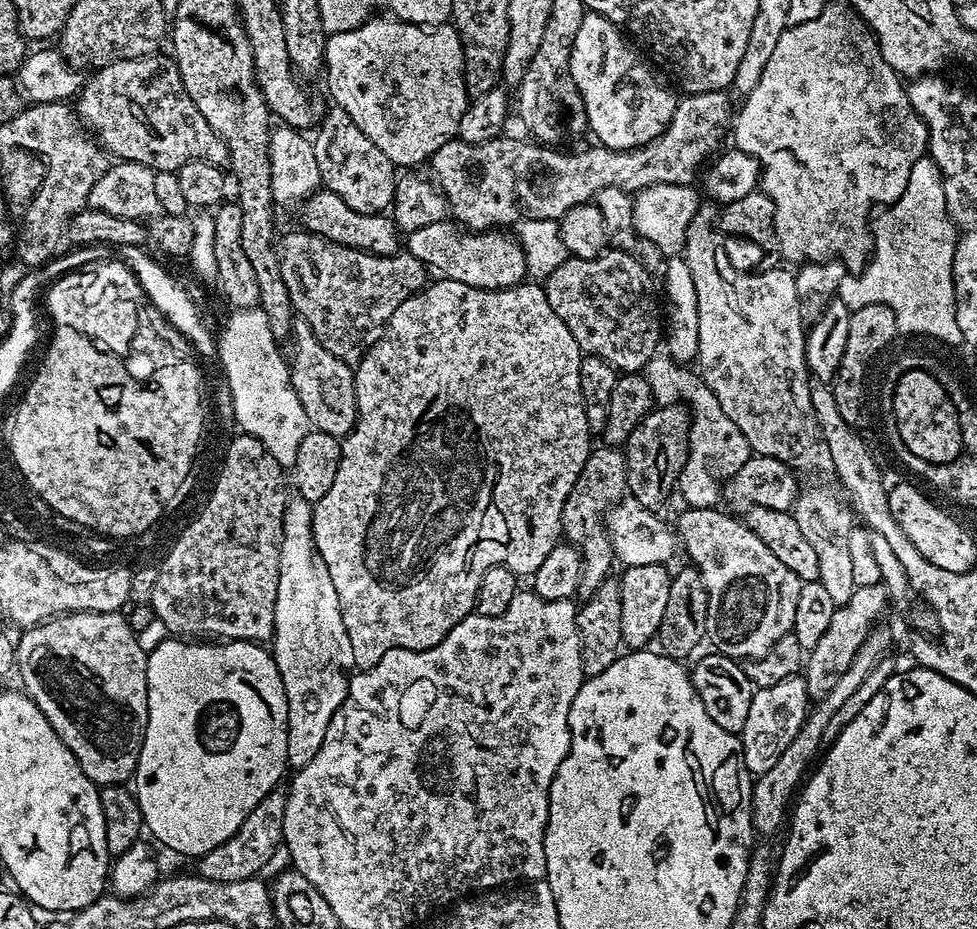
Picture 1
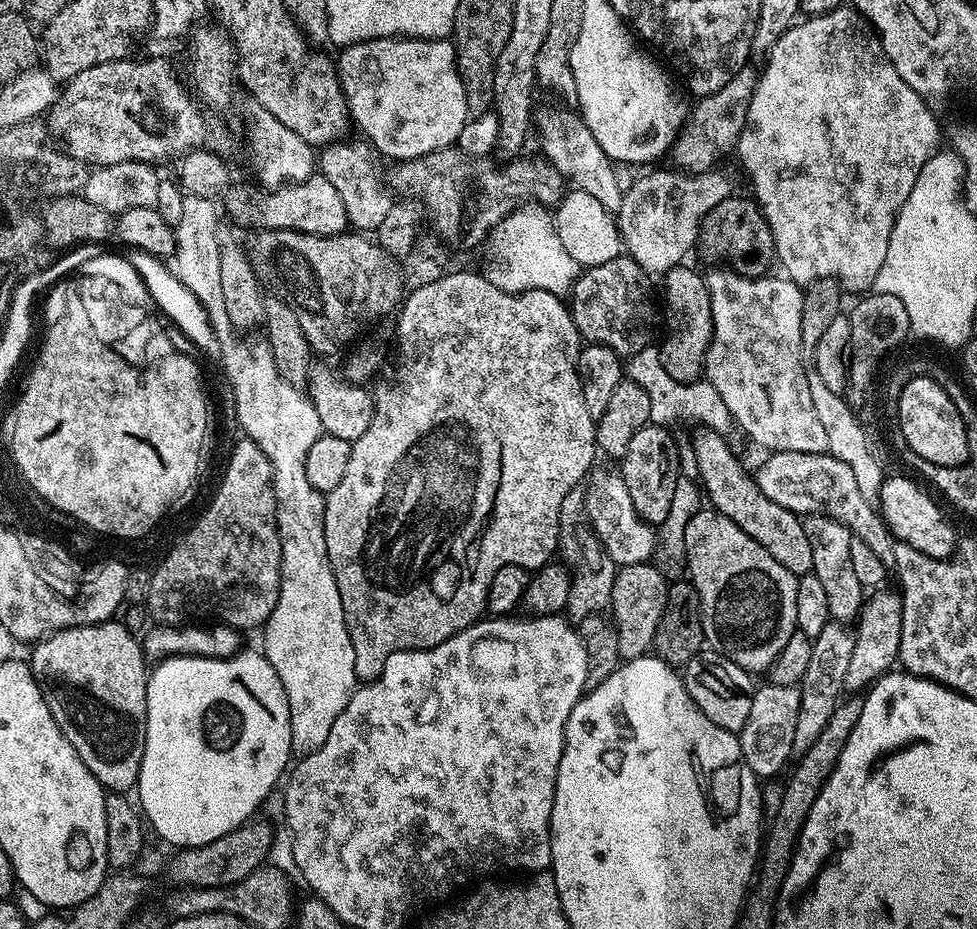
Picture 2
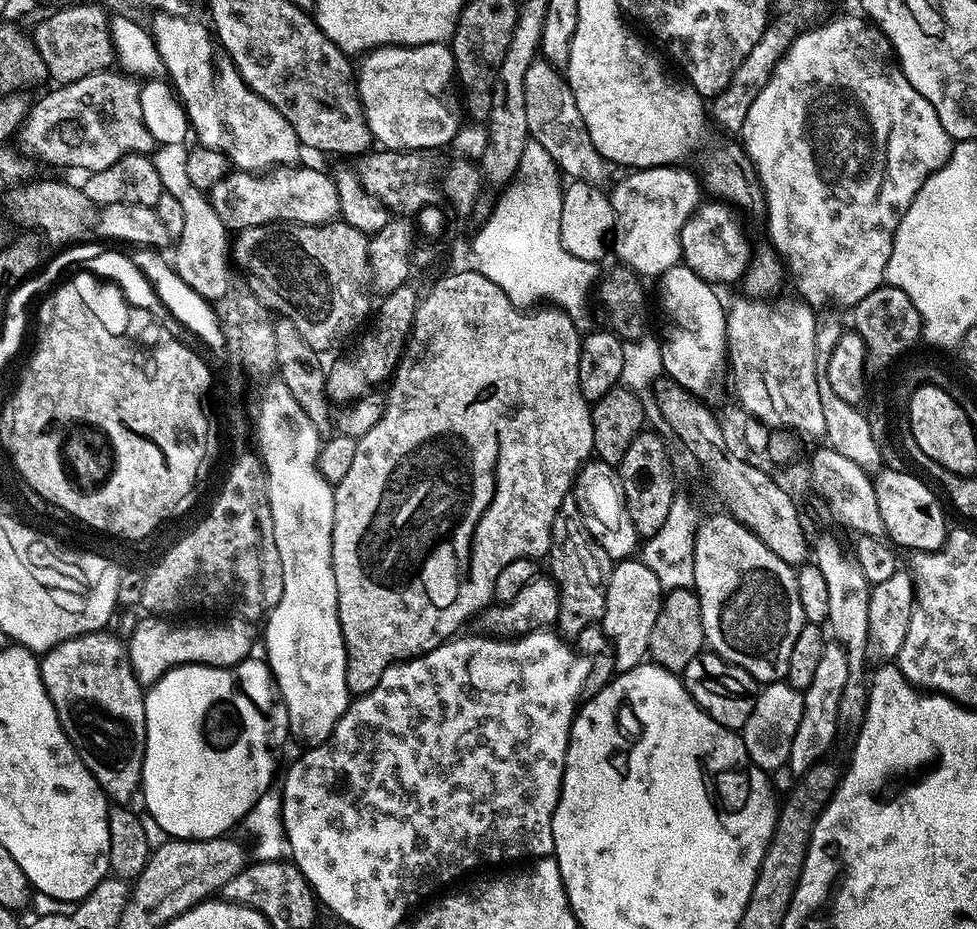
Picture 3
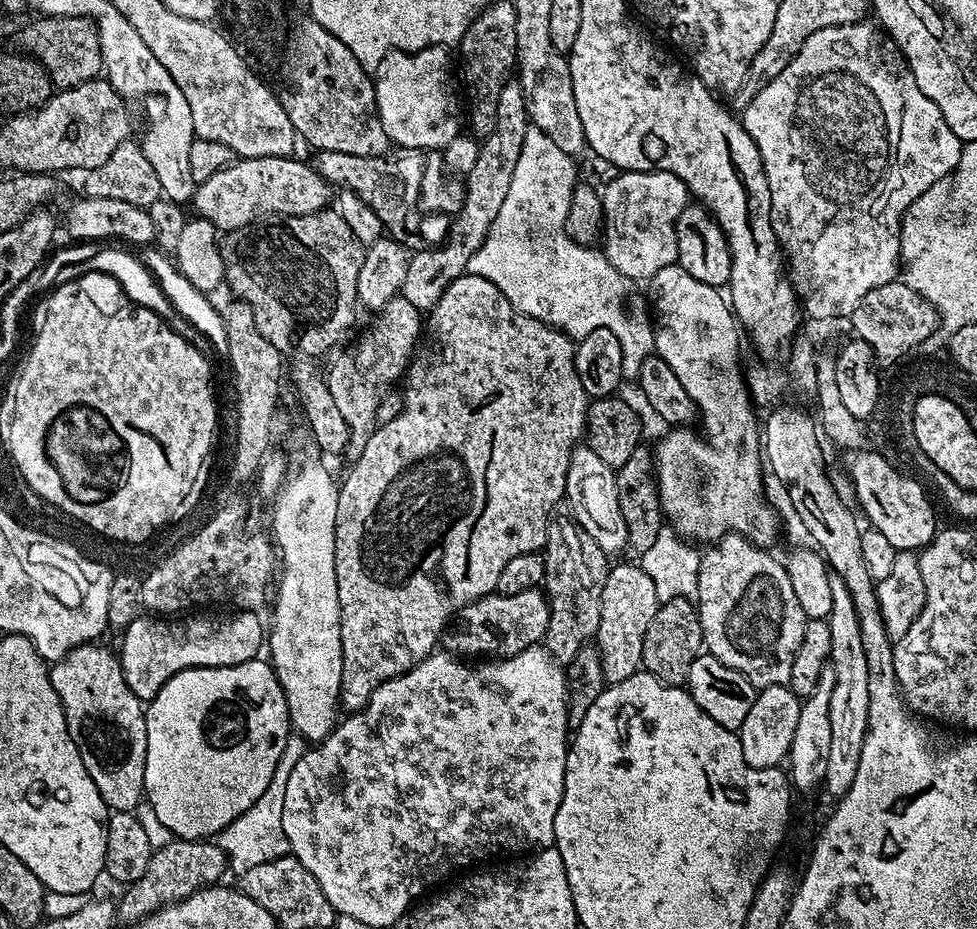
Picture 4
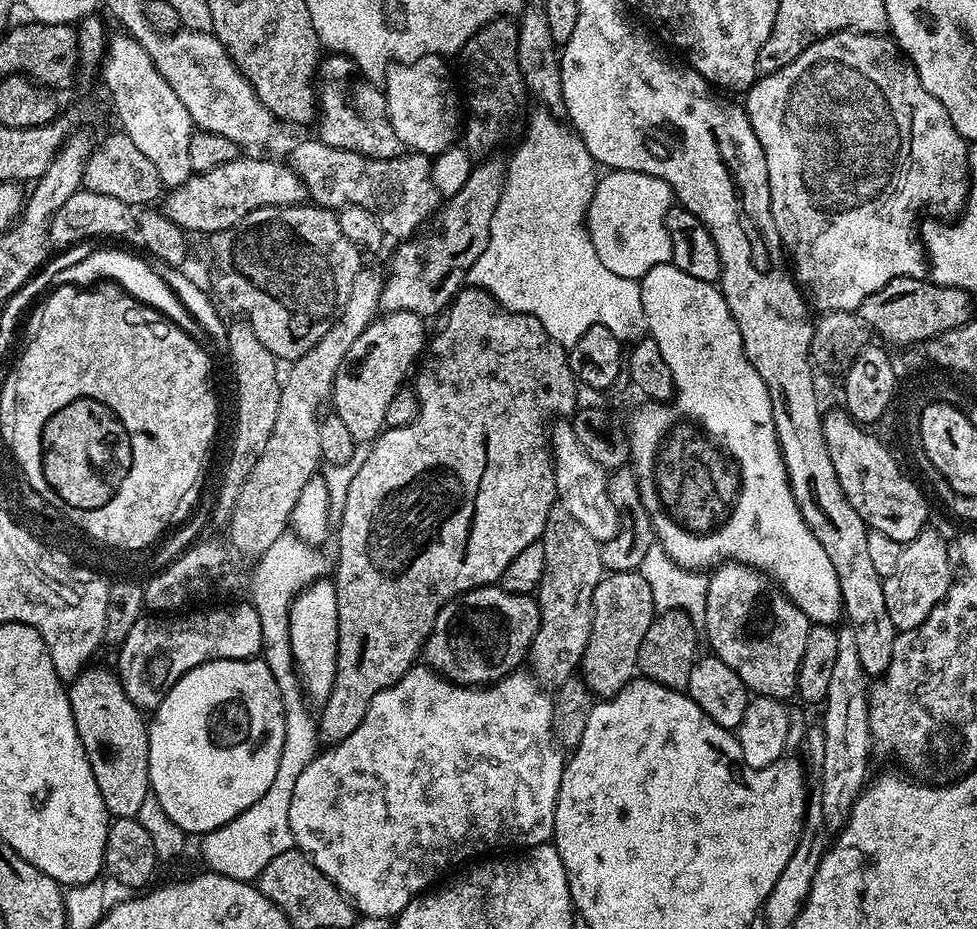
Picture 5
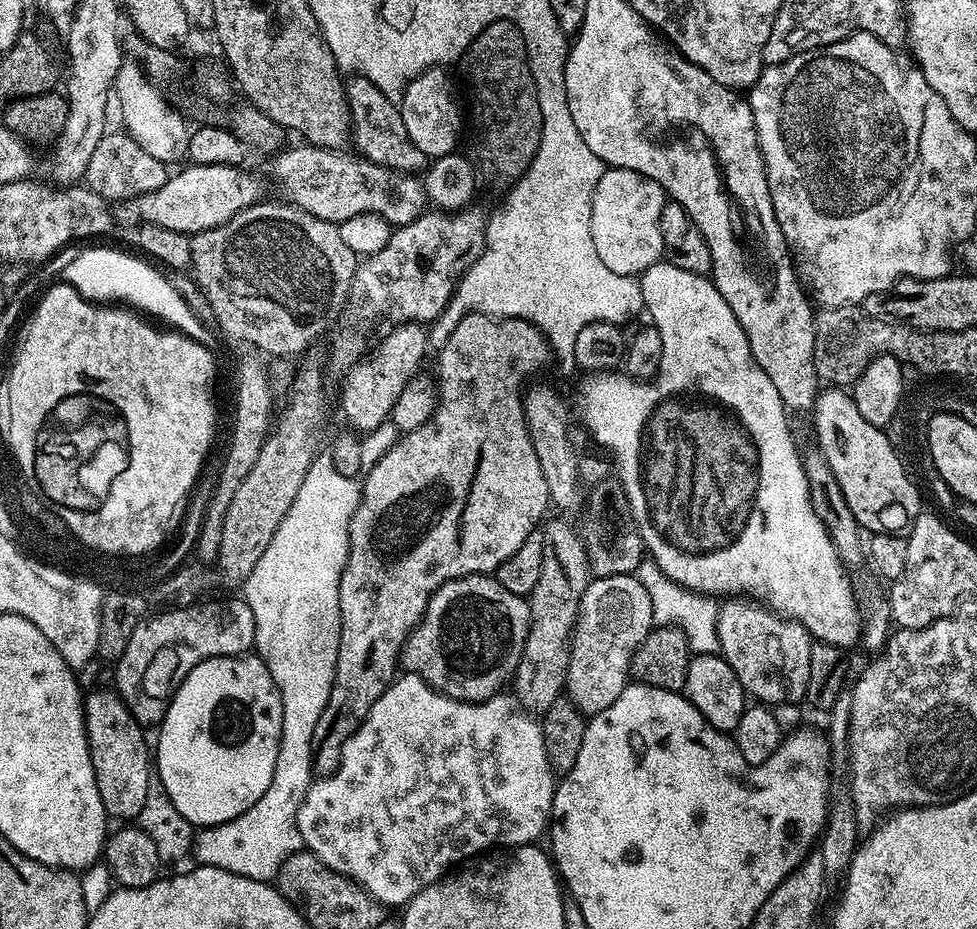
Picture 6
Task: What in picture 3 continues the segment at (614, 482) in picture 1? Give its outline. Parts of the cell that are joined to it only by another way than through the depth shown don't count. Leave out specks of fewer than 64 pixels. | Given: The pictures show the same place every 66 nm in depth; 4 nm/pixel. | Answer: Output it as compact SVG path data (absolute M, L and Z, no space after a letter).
M565 503L562 512L556 517L556 526L552 530L552 548L548 552L546 563L552 567L551 579L560 586L560 613L555 627L559 635L575 638L582 634L582 630L586 630L586 626L603 621L606 586L610 582L614 561L607 556L598 541L591 538L576 540L578 520L575 503Z

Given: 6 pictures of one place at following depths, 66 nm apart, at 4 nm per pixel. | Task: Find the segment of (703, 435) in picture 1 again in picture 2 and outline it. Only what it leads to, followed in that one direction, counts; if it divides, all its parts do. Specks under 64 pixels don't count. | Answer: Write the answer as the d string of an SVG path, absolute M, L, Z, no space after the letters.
M649 347L647 351L640 352L631 357L626 364L627 379L638 382L646 394L650 394L650 414L656 422L667 421L667 416L689 416L692 420L701 420L705 429L728 434L733 431L734 421L730 410L726 410L726 402L722 402L722 394L714 390L707 379L697 378L687 382L677 382L666 374L664 363L660 361L659 347Z

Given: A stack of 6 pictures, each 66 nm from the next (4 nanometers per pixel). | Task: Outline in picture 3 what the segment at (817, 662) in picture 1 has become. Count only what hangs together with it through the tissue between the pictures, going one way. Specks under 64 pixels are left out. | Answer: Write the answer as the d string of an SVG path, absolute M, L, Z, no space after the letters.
M839 642L825 643L818 661L814 678L810 686L802 690L804 705L802 706L802 722L798 722L798 734L794 734L794 742L790 742L790 754L787 767L793 768L796 774L806 771L811 764L825 759L828 747L836 740L836 724L841 723L840 699L842 690L846 690L848 681L848 663L846 650Z

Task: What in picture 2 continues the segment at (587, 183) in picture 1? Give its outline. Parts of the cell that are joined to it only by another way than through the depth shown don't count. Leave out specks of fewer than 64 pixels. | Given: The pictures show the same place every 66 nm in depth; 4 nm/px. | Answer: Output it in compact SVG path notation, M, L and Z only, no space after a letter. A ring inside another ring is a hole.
M745 66L741 72L734 74L722 90L714 90L714 94L699 97L691 105L688 118L676 141L670 149L670 160L681 172L695 174L697 172L710 172L717 167L716 164L727 152L731 153L740 141L740 135L746 124L752 95L758 83L757 69ZM449 146L413 160L389 163L386 183L397 197L418 200L427 211L429 208L444 239L452 244L460 239L476 244L516 208L529 202L556 206L565 196L565 178L550 161L516 159L520 158L500 165L487 156L468 156L462 149Z

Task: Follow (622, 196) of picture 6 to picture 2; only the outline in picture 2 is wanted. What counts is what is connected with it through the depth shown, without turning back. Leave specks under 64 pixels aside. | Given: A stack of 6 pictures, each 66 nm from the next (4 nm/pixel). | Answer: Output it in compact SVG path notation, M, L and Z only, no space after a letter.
M679 170L672 172L648 172L645 176L640 176L632 185L624 188L624 197L620 211L615 215L615 221L619 225L622 248L627 255L642 267L649 274L663 274L677 267L680 260L693 247L698 244L700 234L700 224L704 221L704 215L718 202L722 202L726 197L733 195L734 188L720 170L710 172L697 172L689 174Z

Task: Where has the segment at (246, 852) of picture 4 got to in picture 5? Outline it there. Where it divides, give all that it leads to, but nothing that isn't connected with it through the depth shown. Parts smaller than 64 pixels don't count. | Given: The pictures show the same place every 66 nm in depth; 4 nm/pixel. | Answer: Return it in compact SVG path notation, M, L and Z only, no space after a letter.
M285 534L255 561L256 573L252 576L252 597L250 603L256 608L262 624L262 658L278 682L278 690L284 703L284 725L286 734L282 742L282 758L278 758L278 774L270 782L270 790L254 802L242 814L214 830L203 833L200 852L204 855L203 867L209 872L217 872L226 878L255 881L266 870L266 865L278 854L294 846L290 830L290 798L294 798L294 786L302 775L302 770L318 754L318 724L308 713L309 705L292 659L292 647L288 641L288 610L293 600L310 584L327 577L330 560L319 556L319 551L305 546L295 534Z

